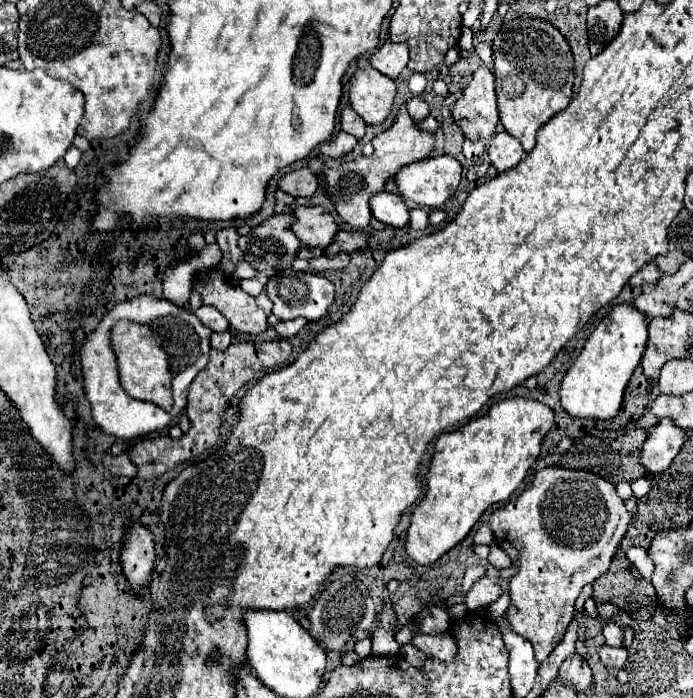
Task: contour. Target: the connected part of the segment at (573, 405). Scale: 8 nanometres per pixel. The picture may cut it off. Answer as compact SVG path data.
M616 304L588 336L580 356L570 366L562 380L560 402L562 408L580 418L608 420L614 418L622 404L624 388L642 360L648 342L648 322L650 318L634 308L634 304Z

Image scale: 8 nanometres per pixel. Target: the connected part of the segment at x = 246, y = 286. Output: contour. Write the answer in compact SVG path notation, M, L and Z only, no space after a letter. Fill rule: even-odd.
M248 278L248 280L242 280L240 282L240 288L244 292L248 292L250 296L258 296L262 290L264 290L264 284L258 280L258 278Z

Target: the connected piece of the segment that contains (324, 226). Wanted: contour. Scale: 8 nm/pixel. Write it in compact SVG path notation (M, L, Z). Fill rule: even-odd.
M320 206L294 208L292 232L304 246L328 246L338 230L334 218Z

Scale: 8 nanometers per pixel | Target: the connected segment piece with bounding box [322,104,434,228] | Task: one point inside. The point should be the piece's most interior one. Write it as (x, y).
(350, 186)

